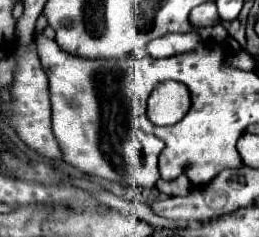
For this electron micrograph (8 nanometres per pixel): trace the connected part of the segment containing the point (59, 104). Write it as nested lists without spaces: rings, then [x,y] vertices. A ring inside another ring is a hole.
[[[35,34],[37,52],[41,66],[49,78],[51,92],[51,110],[53,110],[53,132],[63,150],[63,160],[69,164],[79,164],[79,172],[97,176],[111,182],[129,184],[133,188],[155,188],[155,182],[161,178],[157,170],[157,158],[163,150],[163,142],[153,134],[145,134],[143,130],[135,130],[137,116],[131,114],[131,94],[127,82],[129,64],[125,60],[85,60],[81,56],[67,54],[57,46],[55,40],[45,38],[43,34]]]

